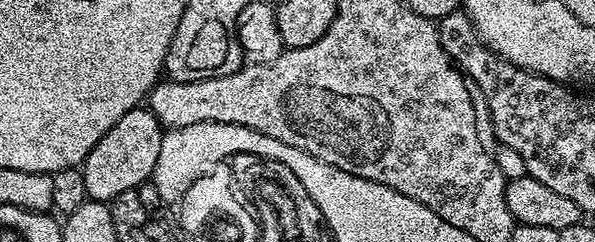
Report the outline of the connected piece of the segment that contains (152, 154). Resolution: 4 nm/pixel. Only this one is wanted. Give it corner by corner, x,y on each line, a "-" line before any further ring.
148,107
132,108
87,154
83,165
83,178
87,182
87,194
90,200
108,202
115,194
123,194
123,190
138,188
141,183
152,177
155,162
159,162
159,146
163,135
163,125
157,121
155,114

